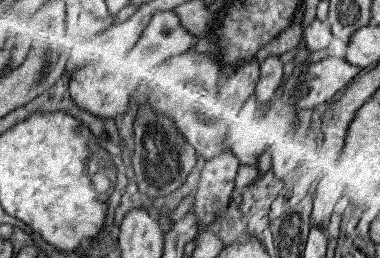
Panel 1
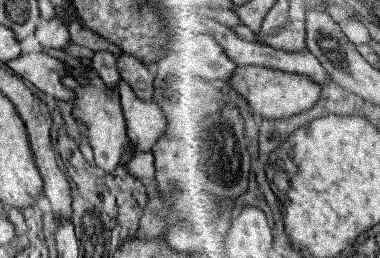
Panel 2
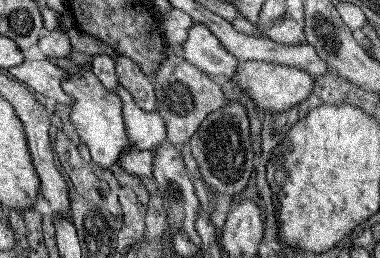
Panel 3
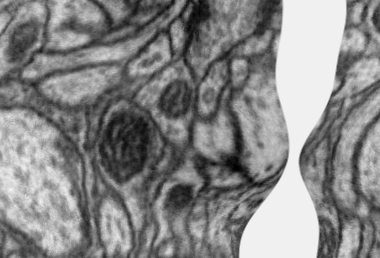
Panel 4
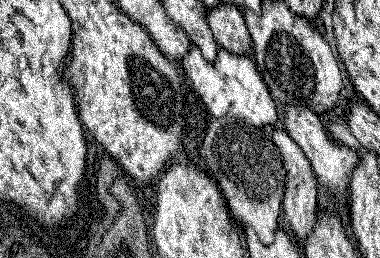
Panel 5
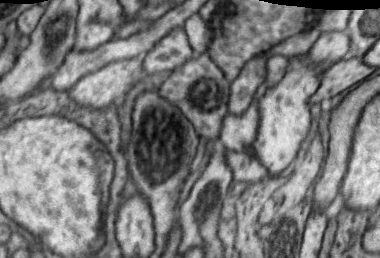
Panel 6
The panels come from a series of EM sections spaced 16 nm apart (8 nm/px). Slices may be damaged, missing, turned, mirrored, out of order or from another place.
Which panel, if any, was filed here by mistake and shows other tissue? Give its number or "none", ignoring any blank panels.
5

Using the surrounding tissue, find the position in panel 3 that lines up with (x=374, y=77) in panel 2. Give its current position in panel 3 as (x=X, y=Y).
(x=368, y=64)

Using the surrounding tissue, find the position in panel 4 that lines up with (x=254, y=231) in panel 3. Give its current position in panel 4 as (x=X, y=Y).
(x=106, y=234)

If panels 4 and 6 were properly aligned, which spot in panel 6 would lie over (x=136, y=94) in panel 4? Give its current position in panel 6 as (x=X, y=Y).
(x=160, y=89)

